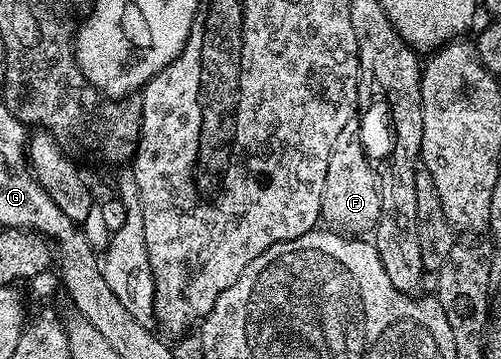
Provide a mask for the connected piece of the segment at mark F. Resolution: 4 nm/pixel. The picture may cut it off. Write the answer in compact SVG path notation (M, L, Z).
M353 120L342 128L342 132L338 132L338 140L334 140L334 148L330 148L330 164L326 164L320 209L323 225L345 236L367 235L375 231L379 222L379 198L376 171L363 151L362 140L359 139L359 121Z

